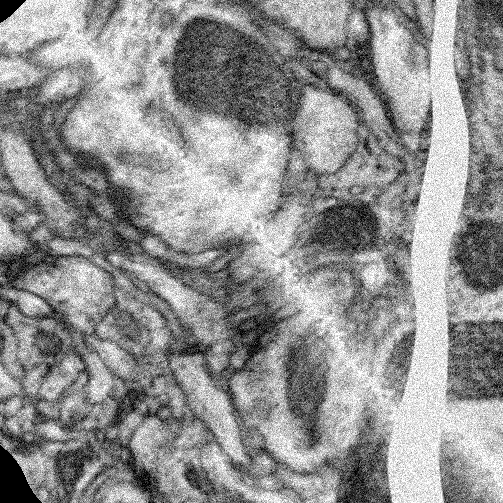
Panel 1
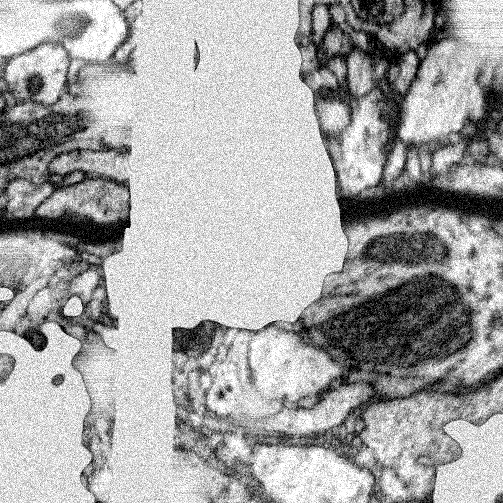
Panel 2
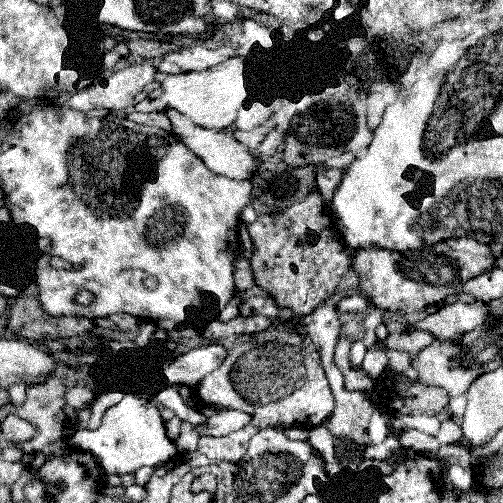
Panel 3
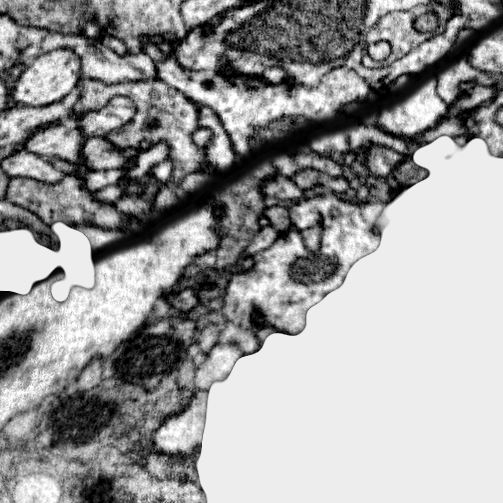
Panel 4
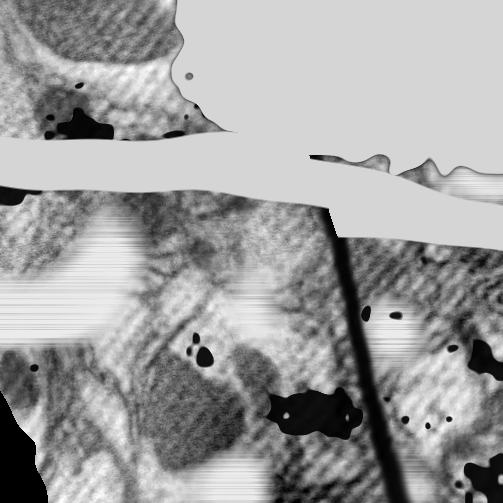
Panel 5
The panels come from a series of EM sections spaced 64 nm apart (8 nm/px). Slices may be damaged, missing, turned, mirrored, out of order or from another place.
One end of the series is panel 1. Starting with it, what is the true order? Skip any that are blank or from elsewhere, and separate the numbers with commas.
1, 2, 5, 3, 4

